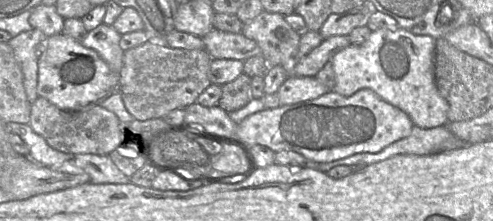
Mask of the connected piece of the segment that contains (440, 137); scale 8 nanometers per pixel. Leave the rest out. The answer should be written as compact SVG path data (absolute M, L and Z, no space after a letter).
M414 126L410 135L389 145L378 153L357 153L338 159L339 165L370 165L400 154L430 155L471 145L453 135L446 126L423 129Z

